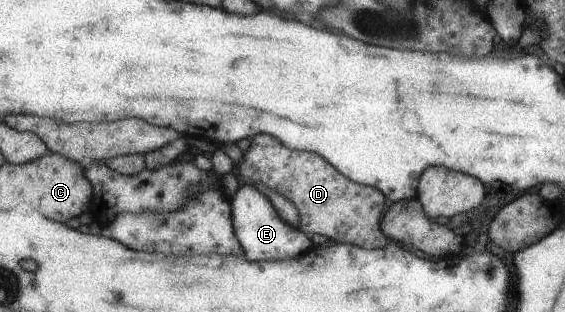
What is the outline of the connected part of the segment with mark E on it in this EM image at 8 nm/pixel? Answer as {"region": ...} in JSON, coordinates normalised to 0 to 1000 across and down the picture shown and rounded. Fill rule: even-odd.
{"region":[[[423,587],[421,606],[407,635],[411,712],[432,817],[442,840],[499,833],[519,827],[550,798],[549,756],[531,731],[517,728],[490,686],[478,638],[453,596]]]}

